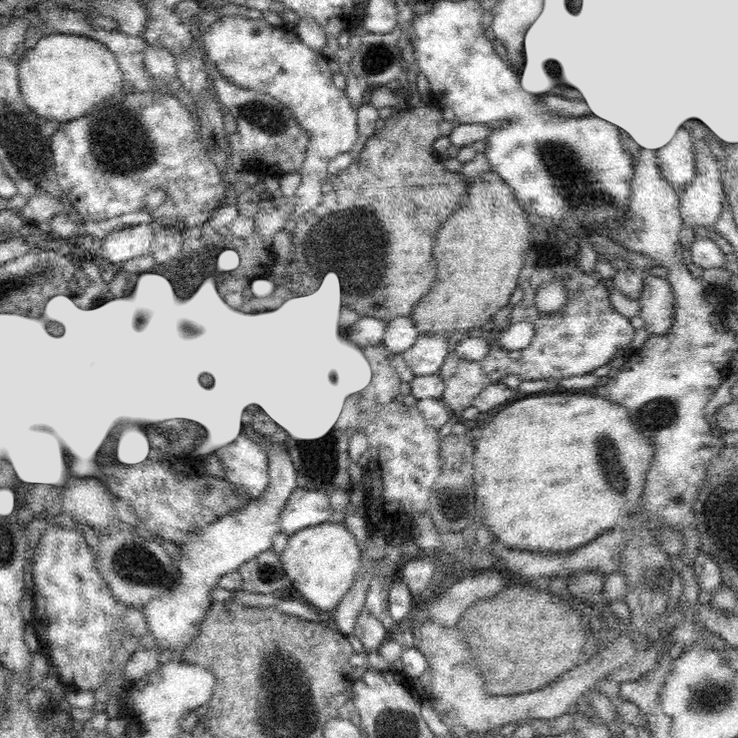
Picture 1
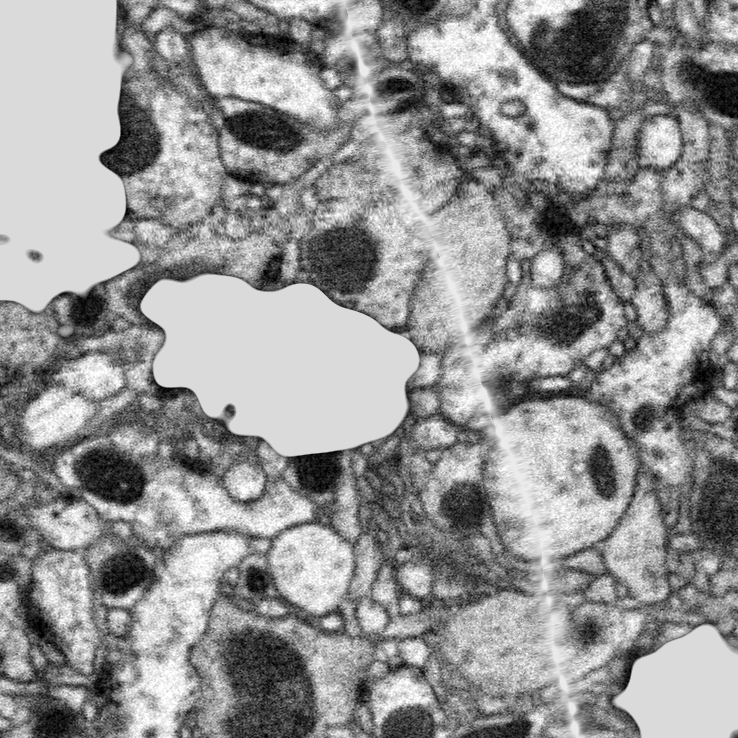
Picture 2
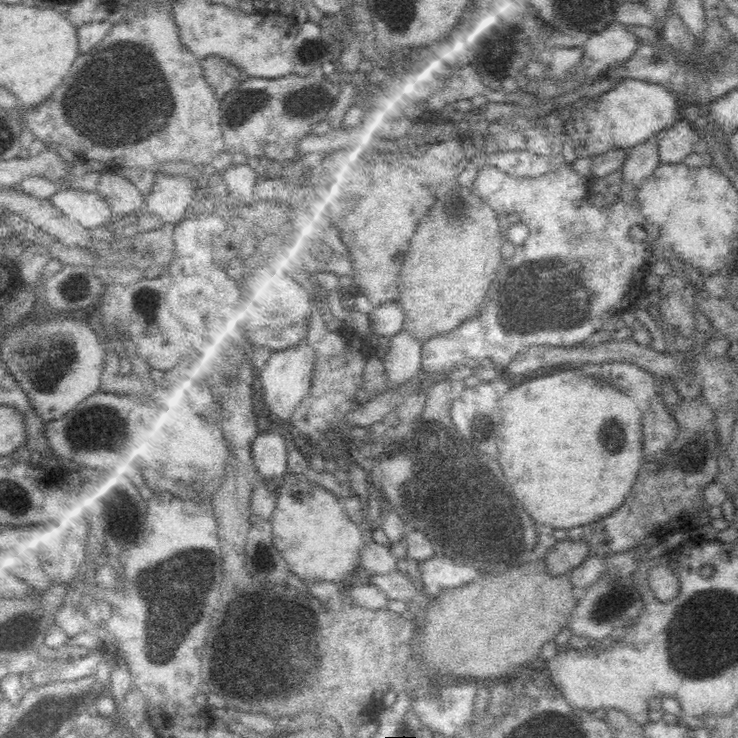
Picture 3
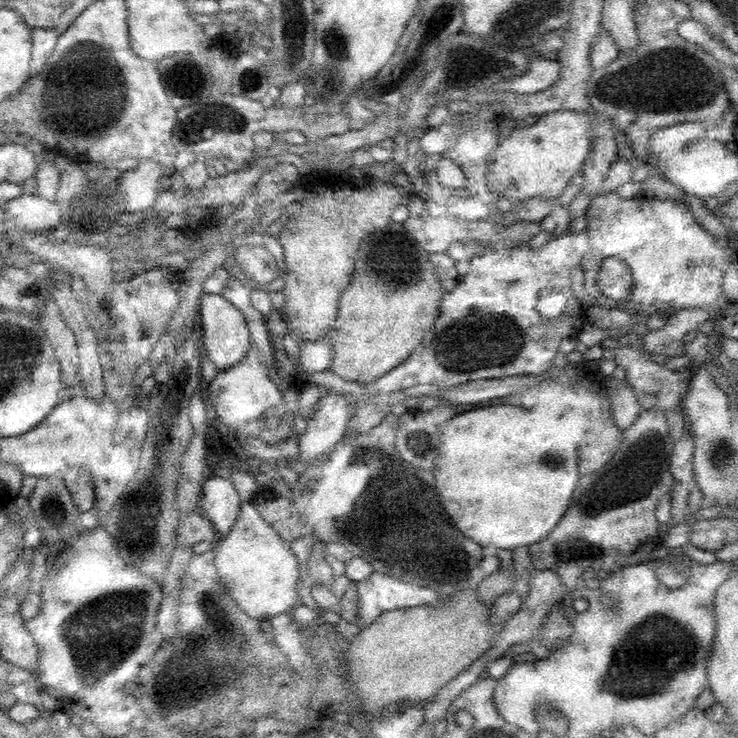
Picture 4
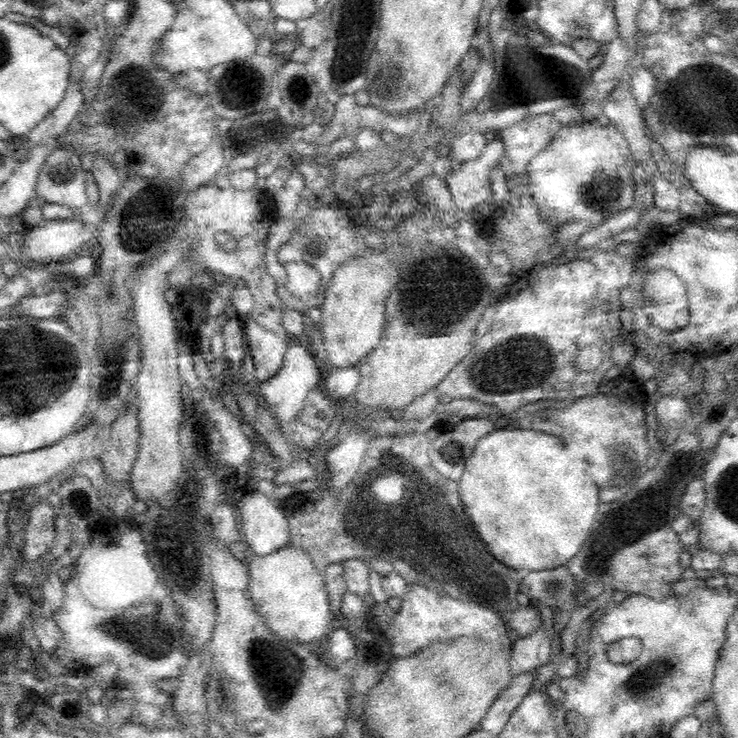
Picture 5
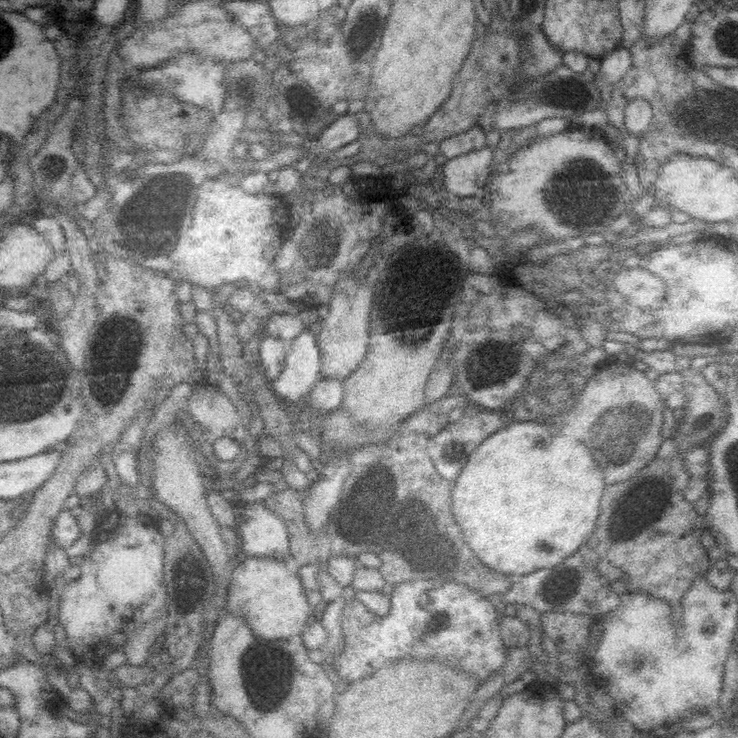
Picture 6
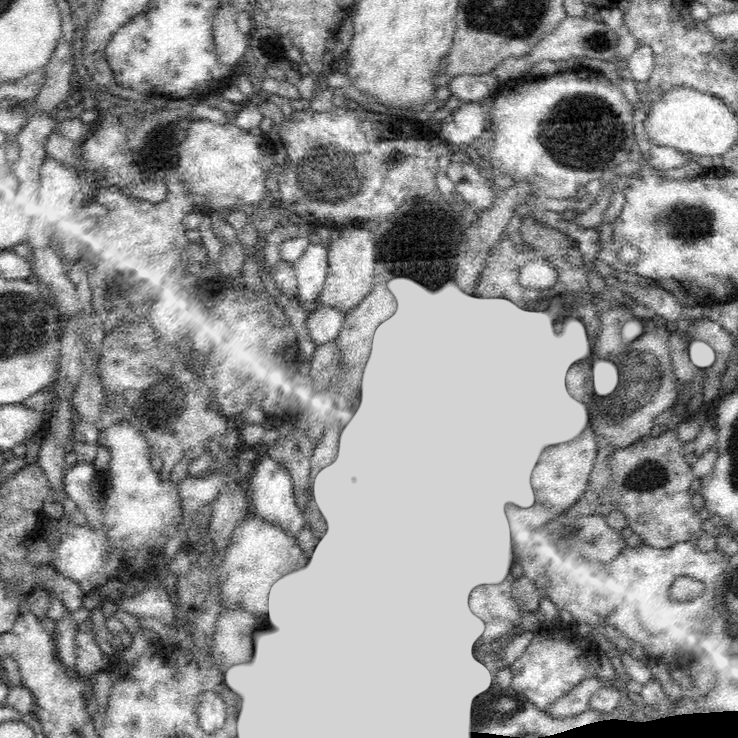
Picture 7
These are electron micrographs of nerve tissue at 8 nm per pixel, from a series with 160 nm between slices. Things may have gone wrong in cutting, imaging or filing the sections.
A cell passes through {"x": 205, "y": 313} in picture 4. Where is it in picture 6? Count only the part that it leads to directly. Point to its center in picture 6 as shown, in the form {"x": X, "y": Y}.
{"x": 273, "y": 353}

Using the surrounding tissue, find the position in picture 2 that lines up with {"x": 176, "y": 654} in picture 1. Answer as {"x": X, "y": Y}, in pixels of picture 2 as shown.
{"x": 169, "y": 654}

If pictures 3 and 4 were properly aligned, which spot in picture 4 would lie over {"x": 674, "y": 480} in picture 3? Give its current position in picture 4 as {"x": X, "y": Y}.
{"x": 619, "y": 501}

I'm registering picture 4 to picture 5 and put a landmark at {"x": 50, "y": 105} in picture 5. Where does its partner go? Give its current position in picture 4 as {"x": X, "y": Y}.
{"x": 9, "y": 83}

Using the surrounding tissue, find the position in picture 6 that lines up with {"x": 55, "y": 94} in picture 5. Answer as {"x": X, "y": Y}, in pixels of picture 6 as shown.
{"x": 51, "y": 88}

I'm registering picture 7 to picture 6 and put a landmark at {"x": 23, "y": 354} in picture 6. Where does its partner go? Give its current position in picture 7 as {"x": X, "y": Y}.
{"x": 25, "y": 297}

